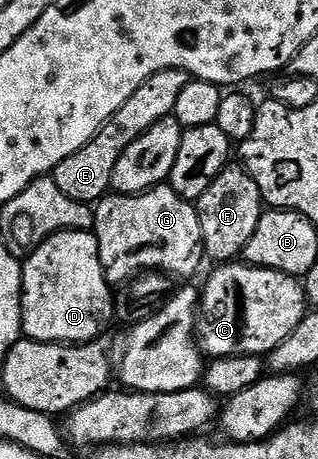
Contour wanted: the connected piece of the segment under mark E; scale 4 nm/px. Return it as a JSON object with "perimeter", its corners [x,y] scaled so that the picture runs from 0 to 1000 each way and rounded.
{"perimeter":[[[513,155],[484,159],[484,168],[434,192],[421,211],[346,255],[321,272],[321,281],[245,333],[220,333],[208,351],[186,355],[176,366],[157,375],[157,386],[220,429],[220,438],[245,438],[299,447],[327,431],[330,425],[352,416],[352,388],[358,386],[358,366],[371,362],[371,349],[381,346],[384,333],[472,281],[472,272],[497,272],[497,264],[531,257],[550,244],[560,229],[560,211],[572,205],[572,194],[597,179],[597,168],[579,155]]]}

